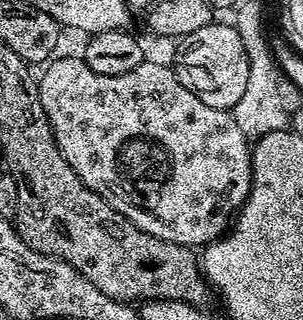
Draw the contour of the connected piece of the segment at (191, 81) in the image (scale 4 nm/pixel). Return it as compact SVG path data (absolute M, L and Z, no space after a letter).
M215 20L204 24L204 28L196 28L196 32L188 32L177 46L172 69L180 84L188 92L196 92L211 108L233 111L236 100L248 88L248 52L244 40L240 40L240 32L229 21Z

